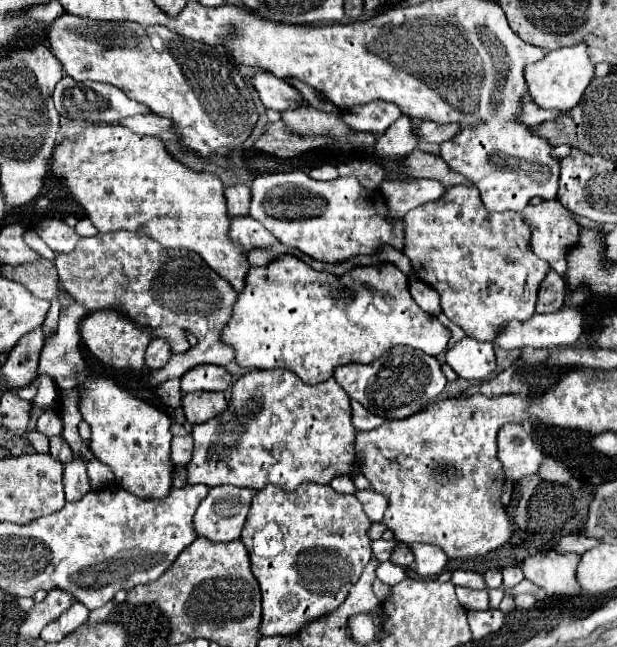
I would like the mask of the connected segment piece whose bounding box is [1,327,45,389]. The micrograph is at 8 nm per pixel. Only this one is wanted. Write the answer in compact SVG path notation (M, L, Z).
M37 327L35 331L31 331L31 335L23 335L23 339L19 339L19 343L9 351L9 357L5 359L1 373L7 377L7 383L13 389L21 389L35 379L43 341L43 327Z

